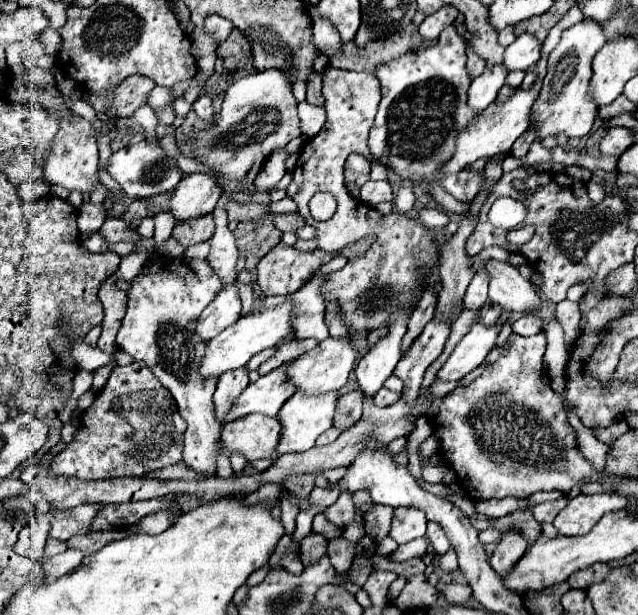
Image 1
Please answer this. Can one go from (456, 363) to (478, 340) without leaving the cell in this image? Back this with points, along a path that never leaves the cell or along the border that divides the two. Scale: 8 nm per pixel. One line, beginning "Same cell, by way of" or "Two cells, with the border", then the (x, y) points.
Same cell, by way of (471, 354)

